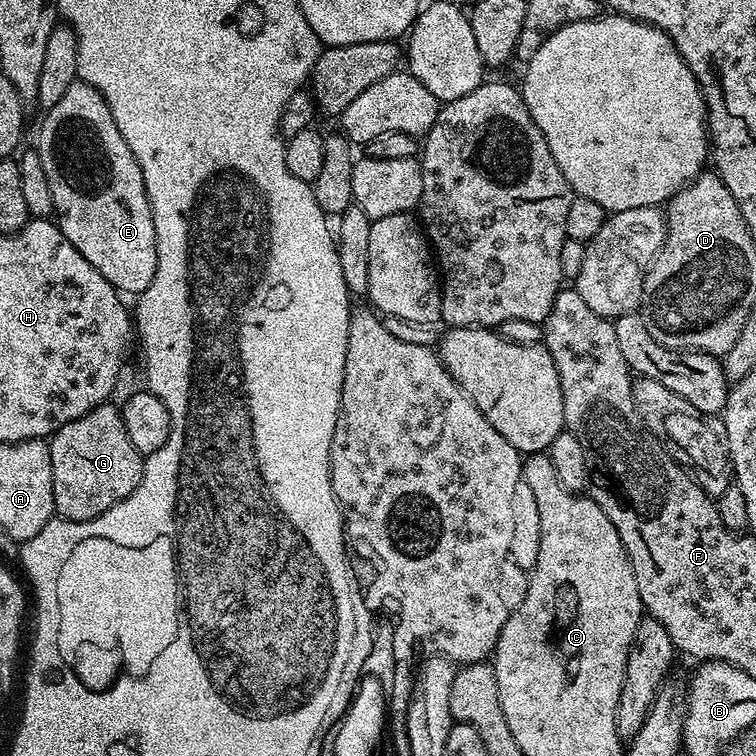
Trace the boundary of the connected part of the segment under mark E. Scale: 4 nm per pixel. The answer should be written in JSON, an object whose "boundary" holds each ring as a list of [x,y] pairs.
{"boundary":[[[77,79],[43,115],[38,151],[50,184],[55,223],[60,225],[70,246],[74,246],[74,250],[78,250],[78,254],[82,254],[82,258],[86,258],[86,262],[90,262],[90,266],[94,266],[94,270],[98,270],[98,274],[102,274],[102,278],[106,278],[117,292],[144,292],[146,286],[154,282],[156,273],[154,218],[146,194],[146,182],[142,178],[142,166],[138,166],[130,146],[126,146],[106,98],[102,98],[98,89],[85,80]]]}

